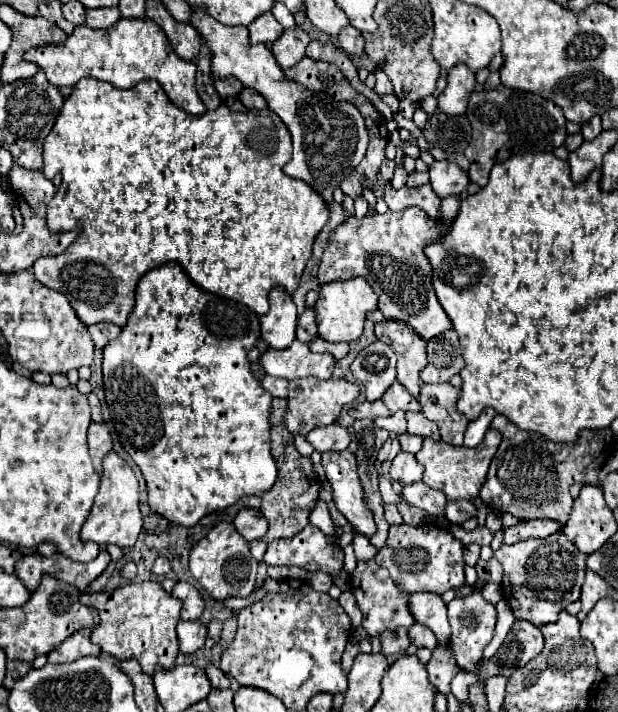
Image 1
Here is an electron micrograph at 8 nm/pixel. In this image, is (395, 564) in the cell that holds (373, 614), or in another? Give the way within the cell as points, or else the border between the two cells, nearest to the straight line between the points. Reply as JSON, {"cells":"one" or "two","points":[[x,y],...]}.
{"cells":"two","points":[[374,559],[378,566],[385,568],[390,573],[390,576],[392,577],[394,584],[396,584],[396,586],[398,587],[398,590],[409,595]]}

